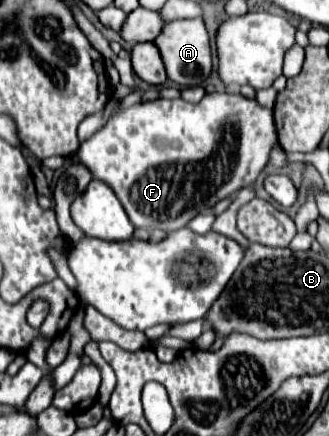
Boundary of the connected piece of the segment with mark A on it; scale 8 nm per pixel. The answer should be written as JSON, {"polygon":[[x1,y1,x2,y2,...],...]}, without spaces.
{"polygon":[[201,18,173,20,163,24,153,44,161,52,161,58,171,82,179,86,203,86,207,82,211,74,211,50,209,50,209,36]]}

